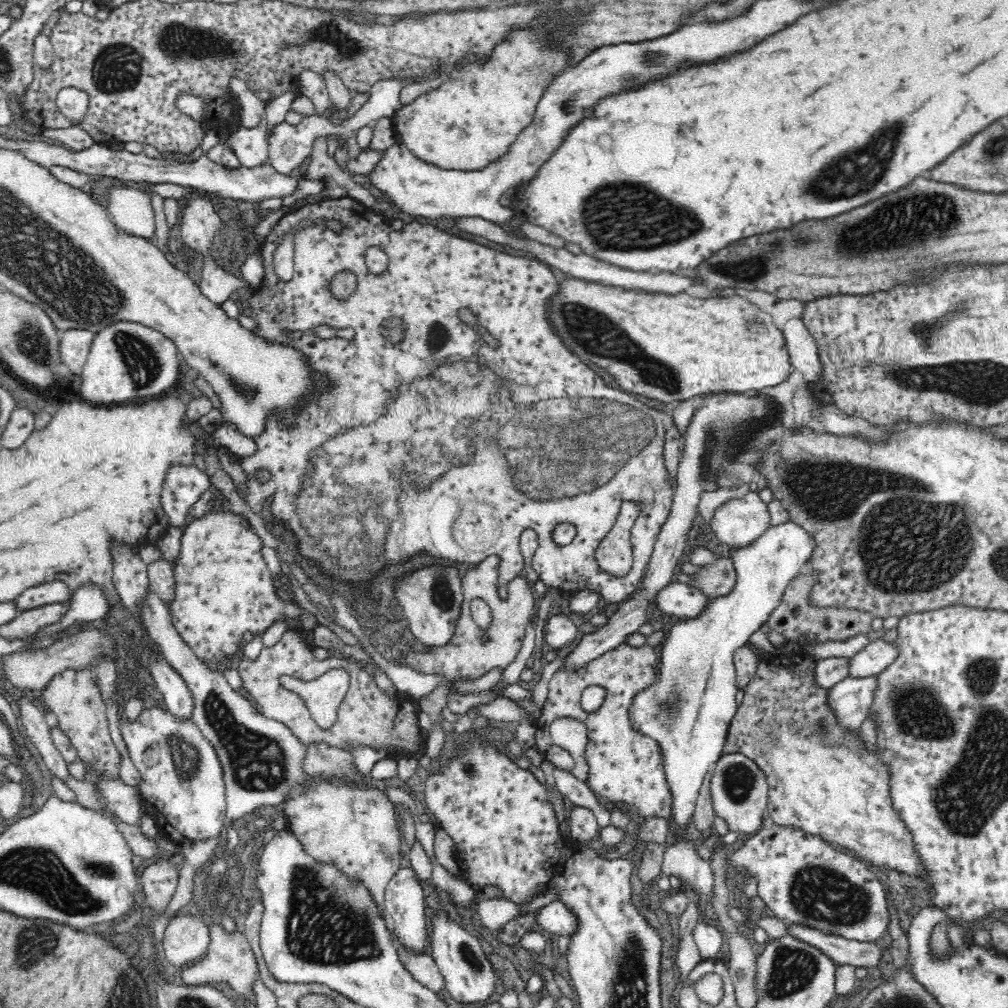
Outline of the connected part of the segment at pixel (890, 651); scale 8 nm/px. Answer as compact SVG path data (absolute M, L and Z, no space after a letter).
M876 639L851 660L850 678L868 678L884 673L900 656L898 643Z

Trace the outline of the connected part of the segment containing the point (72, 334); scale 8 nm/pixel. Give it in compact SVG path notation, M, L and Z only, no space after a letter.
M69 328L60 333L60 359L70 367L72 374L81 374L95 336L95 332L81 328Z

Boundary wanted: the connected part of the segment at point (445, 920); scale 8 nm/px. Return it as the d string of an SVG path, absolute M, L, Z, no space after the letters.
M443 911L435 914L432 920L432 933L429 936L432 956L445 980L446 990L452 996L452 1000L460 1004L476 1004L488 1000L496 992L498 986L496 969L490 964L478 938L467 933Z

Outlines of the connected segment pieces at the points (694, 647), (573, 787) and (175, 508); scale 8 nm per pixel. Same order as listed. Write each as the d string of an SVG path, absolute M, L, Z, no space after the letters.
M786 521L772 525L760 538L744 546L734 548L727 546L726 555L732 558L736 567L736 586L730 594L719 596L710 602L708 610L694 620L679 619L670 626L664 644L662 645L662 666L659 667L660 682L647 689L635 698L634 705L630 707L633 727L643 734L648 734L658 742L662 742L664 753L664 769L670 779L673 793L673 806L670 821L675 824L677 834L686 834L686 829L695 810L699 790L704 776L711 764L723 753L730 722L737 711L736 669L734 669L734 654L738 648L749 640L750 635L760 629L767 622L768 615L779 605L783 590L791 580L806 567L816 550L816 539L810 531L804 529L800 523Z
M553 768L554 781L560 793L568 799L573 806L588 808L596 816L598 825L602 828L610 824L610 813L605 809L604 803L596 797L590 787L580 778L576 778L570 771Z
M196 465L170 468L160 499L171 526L184 528L190 523L190 508L202 498L202 494L210 486L206 471Z

